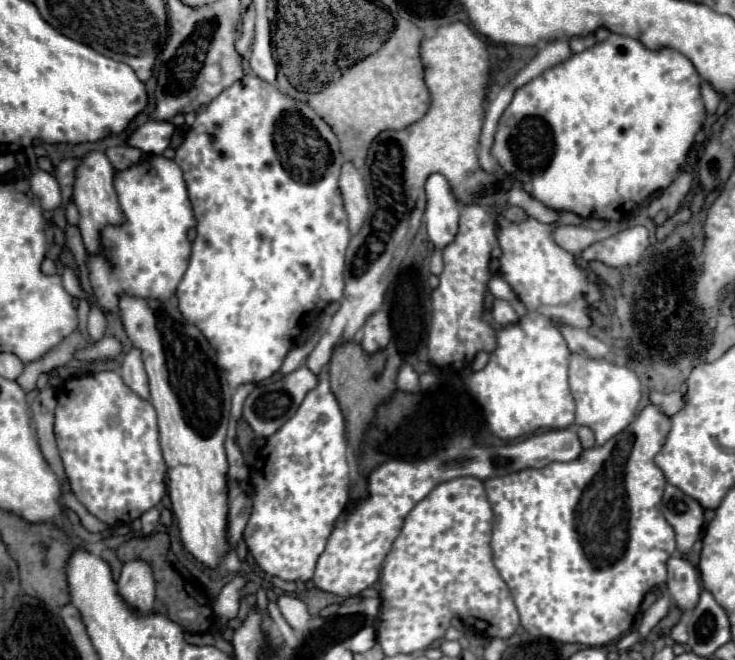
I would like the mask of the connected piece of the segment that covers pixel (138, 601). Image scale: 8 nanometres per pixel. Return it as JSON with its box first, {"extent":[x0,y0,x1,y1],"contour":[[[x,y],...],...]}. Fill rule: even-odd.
{"extent":[119,560,155,612],"contour":[[[145,560],[125,562],[119,576],[119,594],[139,612],[151,612],[155,602],[153,568]]]}

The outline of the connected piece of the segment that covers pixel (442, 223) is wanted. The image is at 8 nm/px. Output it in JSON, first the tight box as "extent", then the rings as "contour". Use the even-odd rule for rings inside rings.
{"extent":[425,174,459,248],"contour":[[[431,174],[425,182],[427,208],[425,208],[425,226],[435,248],[445,248],[453,242],[459,222],[459,206],[453,194],[449,180],[441,174]]]}

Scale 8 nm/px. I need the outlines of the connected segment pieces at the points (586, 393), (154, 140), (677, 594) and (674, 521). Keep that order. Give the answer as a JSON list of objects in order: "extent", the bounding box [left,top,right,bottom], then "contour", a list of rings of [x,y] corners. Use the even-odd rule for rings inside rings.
[{"extent":[569,352,641,444],"contour":[[[573,352],[569,358],[569,386],[577,404],[575,424],[589,426],[597,444],[605,444],[609,438],[623,432],[635,418],[641,400],[641,384],[631,368],[617,366],[607,358],[587,358]]]},{"extent":[127,120,173,154],"contour":[[[149,120],[129,136],[127,144],[147,154],[161,154],[169,146],[171,134],[173,134],[173,126],[169,122]]]},{"extent":[667,554,701,610],"contour":[[[675,554],[667,562],[667,570],[667,590],[671,598],[681,610],[693,610],[701,594],[701,580],[697,568],[681,554]]]},{"extent":[661,484,703,554],"contour":[[[667,484],[663,492],[661,512],[665,520],[673,526],[677,538],[677,550],[687,554],[703,528],[703,508],[697,500],[683,494],[677,486]]]}]

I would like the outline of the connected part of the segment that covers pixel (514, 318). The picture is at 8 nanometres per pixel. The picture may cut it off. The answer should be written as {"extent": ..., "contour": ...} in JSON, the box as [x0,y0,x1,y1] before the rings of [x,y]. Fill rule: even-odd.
{"extent":[493,300,521,326],"contour":[[[495,300],[495,304],[493,304],[493,318],[501,326],[511,326],[521,320],[515,306],[511,306],[509,302],[501,302],[501,300]]]}

